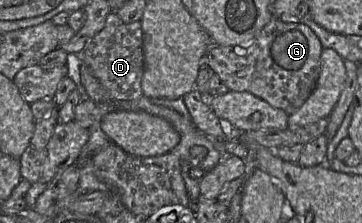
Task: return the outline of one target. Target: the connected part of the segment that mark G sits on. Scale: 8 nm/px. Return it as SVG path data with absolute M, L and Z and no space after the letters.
M273 16L272 19L266 24L260 32L247 44L239 44L235 46L220 46L212 45L209 51L206 53L206 63L211 67L211 69L220 77L222 82L228 87L229 90L239 91L239 92L250 92L258 98L266 101L271 106L285 111L288 115L295 113L308 99L308 97L314 91L317 81L321 71L321 53L323 51L323 46L316 36L316 34L304 23L285 23Z

